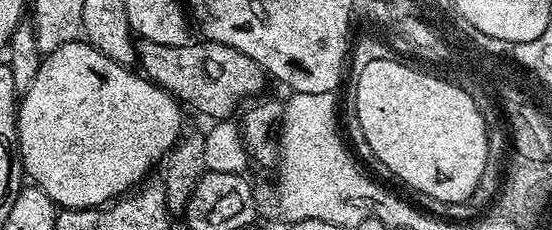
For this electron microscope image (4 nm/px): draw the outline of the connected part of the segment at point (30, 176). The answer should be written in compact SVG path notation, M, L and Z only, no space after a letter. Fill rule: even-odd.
M76 41L61 45L61 49L48 51L42 56L37 77L33 77L33 85L21 97L17 107L17 138L19 141L19 157L23 161L26 178L36 187L40 187L55 202L56 208L83 211L87 207L103 207L110 204L116 197L122 197L132 189L138 188L148 178L150 167L158 168L166 160L171 148L179 142L184 134L183 111L178 99L170 95L163 87L158 87L142 74L134 75L124 64L105 57L96 47L86 41ZM155 99L160 99L167 107L155 107Z

